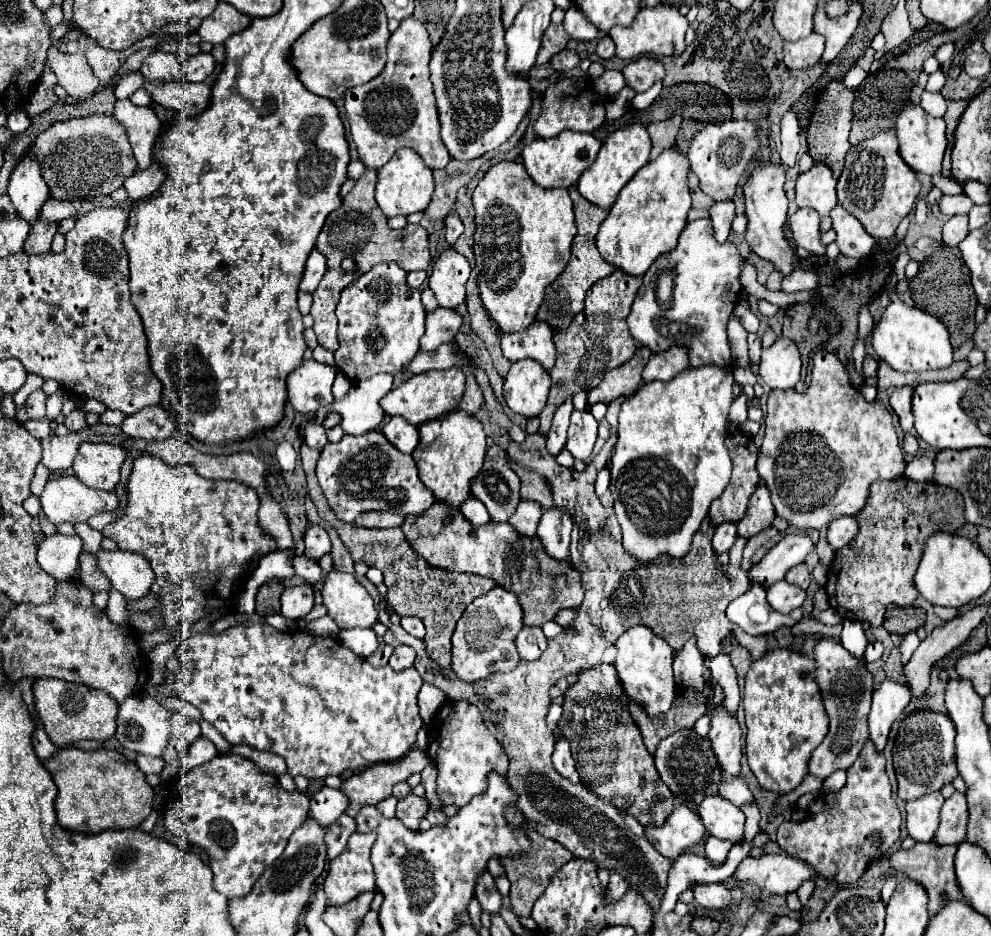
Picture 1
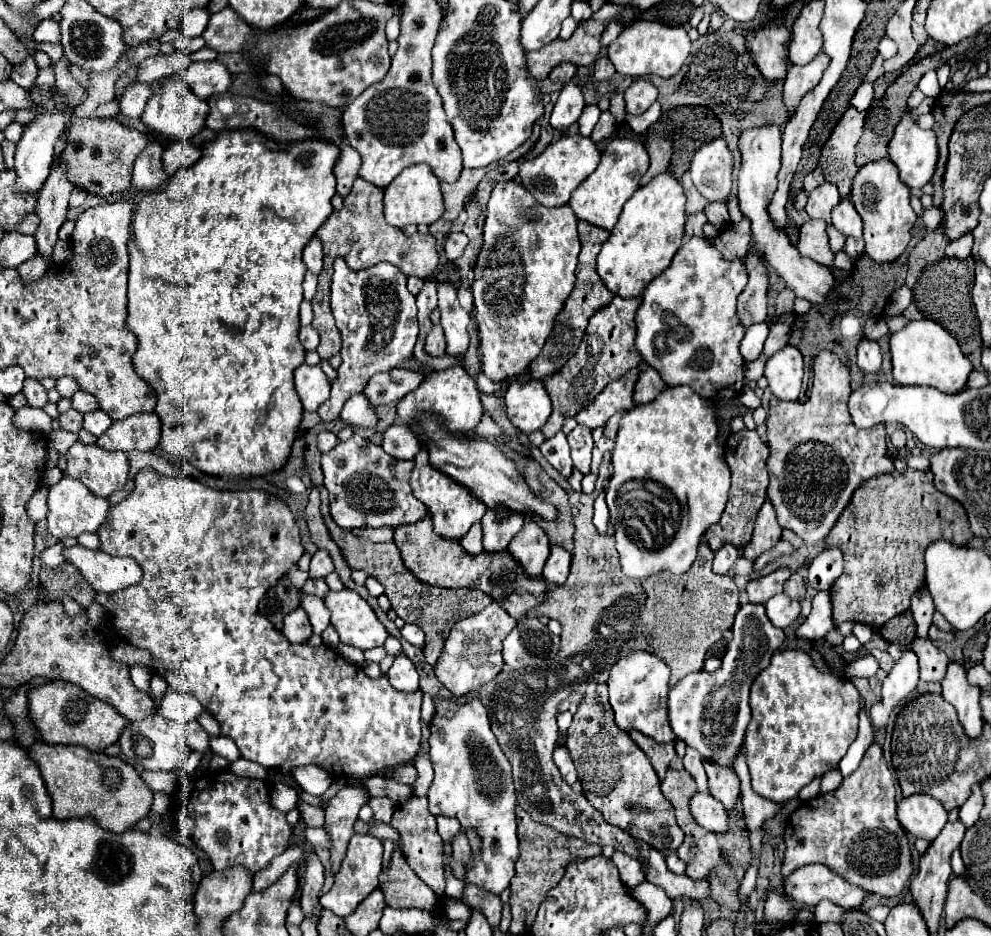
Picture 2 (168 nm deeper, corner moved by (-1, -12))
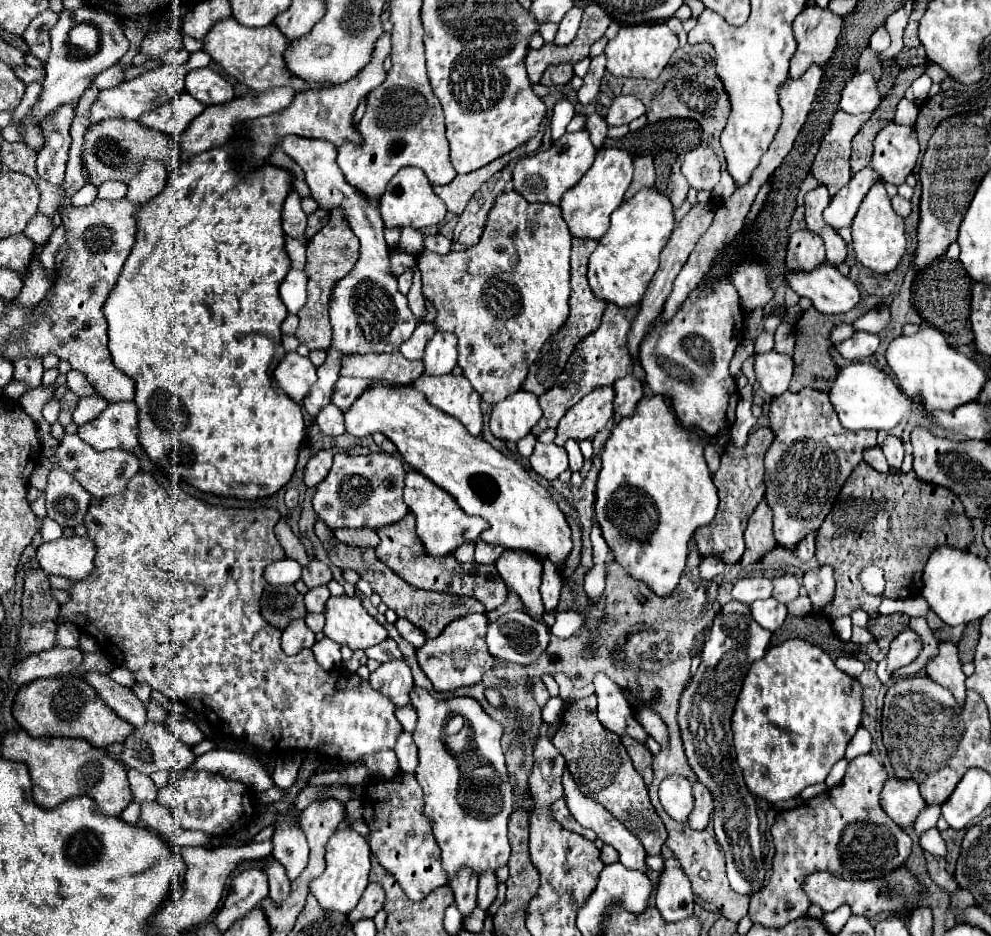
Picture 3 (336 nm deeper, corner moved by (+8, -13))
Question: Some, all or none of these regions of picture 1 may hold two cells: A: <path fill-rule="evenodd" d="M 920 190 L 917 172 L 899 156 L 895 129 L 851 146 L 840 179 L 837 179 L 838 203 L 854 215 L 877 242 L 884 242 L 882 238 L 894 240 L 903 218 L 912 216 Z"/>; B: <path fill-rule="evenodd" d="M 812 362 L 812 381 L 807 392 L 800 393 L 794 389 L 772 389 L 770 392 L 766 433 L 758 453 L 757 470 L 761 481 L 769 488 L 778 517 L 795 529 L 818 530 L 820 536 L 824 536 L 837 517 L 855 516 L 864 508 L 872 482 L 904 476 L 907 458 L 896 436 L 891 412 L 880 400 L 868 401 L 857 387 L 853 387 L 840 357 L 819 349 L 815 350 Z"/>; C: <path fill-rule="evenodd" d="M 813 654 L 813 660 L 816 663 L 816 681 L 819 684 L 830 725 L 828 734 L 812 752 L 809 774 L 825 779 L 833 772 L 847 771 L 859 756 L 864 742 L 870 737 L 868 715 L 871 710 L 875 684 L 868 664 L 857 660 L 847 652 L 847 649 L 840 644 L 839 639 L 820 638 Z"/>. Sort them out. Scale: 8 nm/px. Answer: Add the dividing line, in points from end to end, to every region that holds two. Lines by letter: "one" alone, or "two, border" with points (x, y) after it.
A: one
B: one
C: one

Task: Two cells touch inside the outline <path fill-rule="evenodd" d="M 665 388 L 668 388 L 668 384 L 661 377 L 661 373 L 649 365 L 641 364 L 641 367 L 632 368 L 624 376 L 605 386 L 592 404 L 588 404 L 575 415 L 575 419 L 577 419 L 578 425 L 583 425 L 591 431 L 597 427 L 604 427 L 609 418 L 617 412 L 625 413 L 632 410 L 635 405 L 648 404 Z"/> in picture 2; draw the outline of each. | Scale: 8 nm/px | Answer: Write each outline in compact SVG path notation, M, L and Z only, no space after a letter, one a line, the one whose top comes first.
M641 364L641 374L635 384L634 400L636 405L648 404L655 399L662 390L668 388L661 373L646 364Z
M640 367L632 368L624 376L605 386L592 404L588 404L575 415L578 425L592 431L597 427L604 427L617 412L632 410L636 405L634 389L640 374Z

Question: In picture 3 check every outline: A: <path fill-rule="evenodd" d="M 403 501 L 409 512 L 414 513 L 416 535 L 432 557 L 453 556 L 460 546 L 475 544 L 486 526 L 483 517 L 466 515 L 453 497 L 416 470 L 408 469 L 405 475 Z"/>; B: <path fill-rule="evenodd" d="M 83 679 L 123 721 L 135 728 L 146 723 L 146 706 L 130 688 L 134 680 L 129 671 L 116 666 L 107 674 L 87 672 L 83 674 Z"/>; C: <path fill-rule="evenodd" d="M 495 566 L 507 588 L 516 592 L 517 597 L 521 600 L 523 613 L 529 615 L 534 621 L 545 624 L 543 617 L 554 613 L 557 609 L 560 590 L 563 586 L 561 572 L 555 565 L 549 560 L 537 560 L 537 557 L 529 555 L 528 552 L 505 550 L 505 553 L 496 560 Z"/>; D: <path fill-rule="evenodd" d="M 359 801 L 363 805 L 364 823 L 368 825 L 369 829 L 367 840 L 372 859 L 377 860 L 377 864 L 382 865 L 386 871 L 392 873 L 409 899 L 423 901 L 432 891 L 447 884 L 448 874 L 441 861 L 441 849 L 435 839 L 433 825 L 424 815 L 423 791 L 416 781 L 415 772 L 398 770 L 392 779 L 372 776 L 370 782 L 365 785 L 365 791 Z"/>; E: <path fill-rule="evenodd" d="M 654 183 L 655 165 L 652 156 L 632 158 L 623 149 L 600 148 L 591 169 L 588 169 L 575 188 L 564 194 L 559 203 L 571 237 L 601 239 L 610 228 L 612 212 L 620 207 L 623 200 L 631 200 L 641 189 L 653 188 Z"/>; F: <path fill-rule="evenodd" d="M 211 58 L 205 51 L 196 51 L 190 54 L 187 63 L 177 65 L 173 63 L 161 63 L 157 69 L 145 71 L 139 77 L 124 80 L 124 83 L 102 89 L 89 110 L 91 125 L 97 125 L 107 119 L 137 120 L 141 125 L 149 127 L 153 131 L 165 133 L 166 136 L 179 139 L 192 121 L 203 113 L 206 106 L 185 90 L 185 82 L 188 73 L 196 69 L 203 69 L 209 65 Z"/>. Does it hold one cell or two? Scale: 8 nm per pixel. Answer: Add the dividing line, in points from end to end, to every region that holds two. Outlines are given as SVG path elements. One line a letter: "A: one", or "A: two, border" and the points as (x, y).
A: one
B: two, border (106, 674), (119, 684), (129, 685)
C: two, border (542, 561), (542, 574), (538, 591), (546, 613)
D: one
E: two, border (633, 158), (632, 177), (624, 193), (625, 199)
F: two, border (185, 90), (149, 110), (137, 120)

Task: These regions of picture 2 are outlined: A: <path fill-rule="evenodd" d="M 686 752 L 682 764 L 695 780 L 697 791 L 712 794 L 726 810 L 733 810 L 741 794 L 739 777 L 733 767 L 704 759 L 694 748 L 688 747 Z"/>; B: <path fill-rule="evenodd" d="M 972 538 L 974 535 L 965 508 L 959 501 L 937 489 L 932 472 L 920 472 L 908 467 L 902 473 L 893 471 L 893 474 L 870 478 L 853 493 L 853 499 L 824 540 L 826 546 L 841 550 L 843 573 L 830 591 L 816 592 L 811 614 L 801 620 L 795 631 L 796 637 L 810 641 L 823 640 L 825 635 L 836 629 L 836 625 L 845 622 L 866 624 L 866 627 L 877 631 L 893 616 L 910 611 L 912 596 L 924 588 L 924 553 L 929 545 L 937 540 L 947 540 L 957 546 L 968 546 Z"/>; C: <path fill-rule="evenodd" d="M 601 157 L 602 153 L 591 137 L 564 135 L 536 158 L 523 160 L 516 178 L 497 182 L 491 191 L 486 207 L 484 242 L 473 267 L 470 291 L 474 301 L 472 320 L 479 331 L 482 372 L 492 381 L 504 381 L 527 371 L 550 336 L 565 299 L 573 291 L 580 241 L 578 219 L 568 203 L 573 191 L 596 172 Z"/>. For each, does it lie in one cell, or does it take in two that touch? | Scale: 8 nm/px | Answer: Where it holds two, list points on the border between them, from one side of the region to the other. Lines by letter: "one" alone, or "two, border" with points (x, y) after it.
A: two, border (704, 759), (702, 766), (710, 792)
B: two, border (830, 591), (831, 617), (835, 625)
C: two, border (517, 177), (539, 203), (548, 206), (567, 203)

